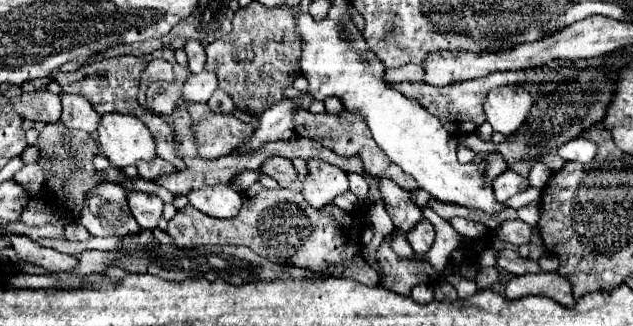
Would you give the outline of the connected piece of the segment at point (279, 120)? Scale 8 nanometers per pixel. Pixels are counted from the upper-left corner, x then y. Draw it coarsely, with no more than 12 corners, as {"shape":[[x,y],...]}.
{"shape":[[283,99],[259,117],[249,143],[239,151],[255,151],[267,141],[295,135],[293,109]]}

